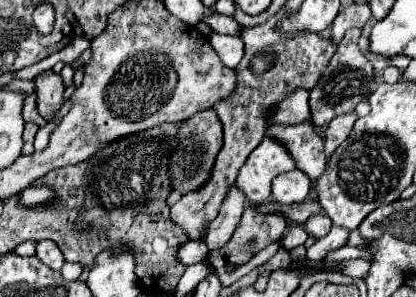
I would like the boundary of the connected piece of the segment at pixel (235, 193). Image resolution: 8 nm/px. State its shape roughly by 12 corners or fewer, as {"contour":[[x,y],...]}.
{"contour":[[236,184],[226,192],[204,239],[222,248],[240,222],[246,194]]}

